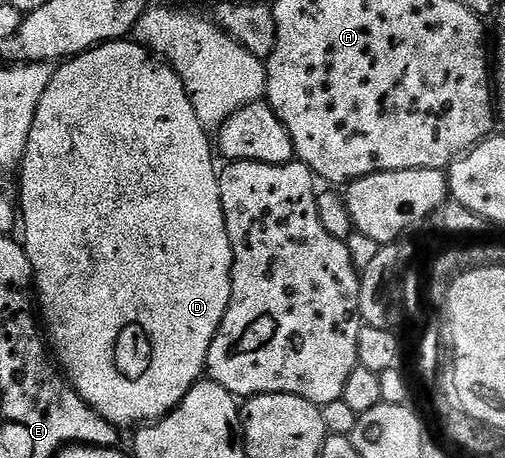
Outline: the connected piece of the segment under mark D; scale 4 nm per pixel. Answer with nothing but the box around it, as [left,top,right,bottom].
[18,38,232,430]

